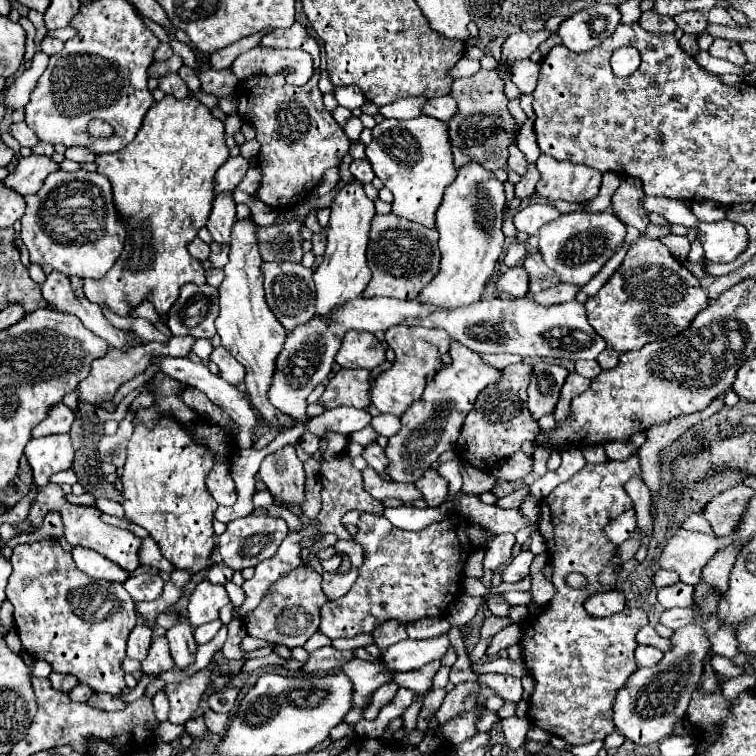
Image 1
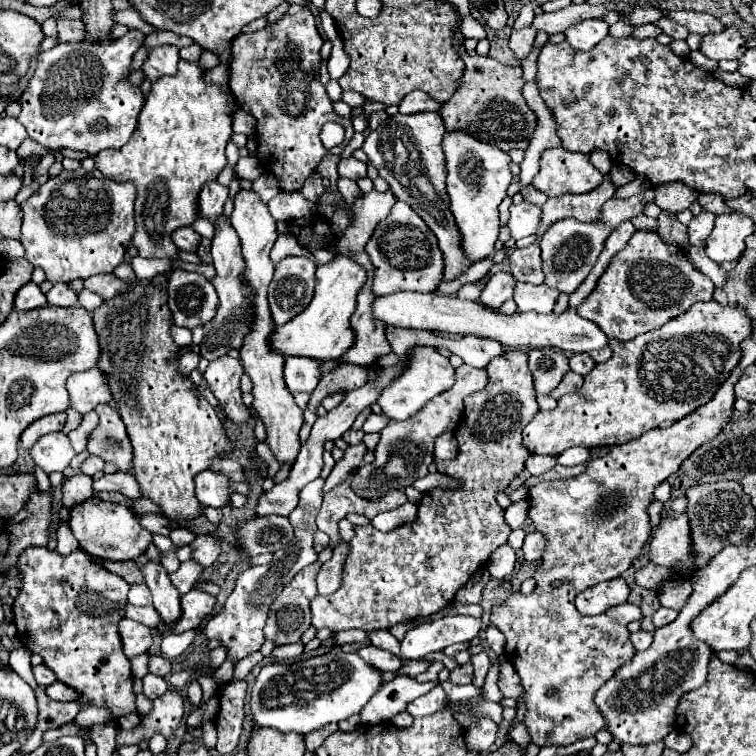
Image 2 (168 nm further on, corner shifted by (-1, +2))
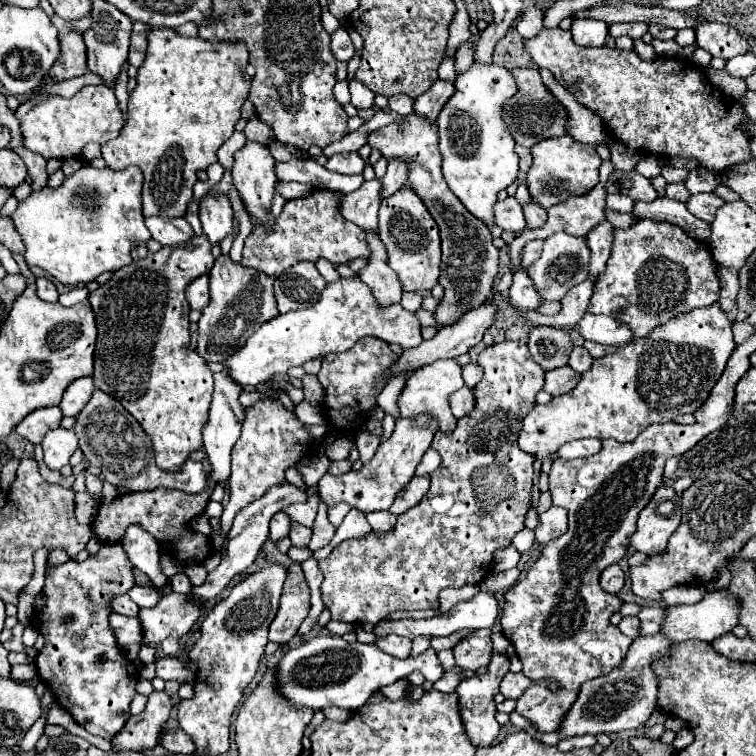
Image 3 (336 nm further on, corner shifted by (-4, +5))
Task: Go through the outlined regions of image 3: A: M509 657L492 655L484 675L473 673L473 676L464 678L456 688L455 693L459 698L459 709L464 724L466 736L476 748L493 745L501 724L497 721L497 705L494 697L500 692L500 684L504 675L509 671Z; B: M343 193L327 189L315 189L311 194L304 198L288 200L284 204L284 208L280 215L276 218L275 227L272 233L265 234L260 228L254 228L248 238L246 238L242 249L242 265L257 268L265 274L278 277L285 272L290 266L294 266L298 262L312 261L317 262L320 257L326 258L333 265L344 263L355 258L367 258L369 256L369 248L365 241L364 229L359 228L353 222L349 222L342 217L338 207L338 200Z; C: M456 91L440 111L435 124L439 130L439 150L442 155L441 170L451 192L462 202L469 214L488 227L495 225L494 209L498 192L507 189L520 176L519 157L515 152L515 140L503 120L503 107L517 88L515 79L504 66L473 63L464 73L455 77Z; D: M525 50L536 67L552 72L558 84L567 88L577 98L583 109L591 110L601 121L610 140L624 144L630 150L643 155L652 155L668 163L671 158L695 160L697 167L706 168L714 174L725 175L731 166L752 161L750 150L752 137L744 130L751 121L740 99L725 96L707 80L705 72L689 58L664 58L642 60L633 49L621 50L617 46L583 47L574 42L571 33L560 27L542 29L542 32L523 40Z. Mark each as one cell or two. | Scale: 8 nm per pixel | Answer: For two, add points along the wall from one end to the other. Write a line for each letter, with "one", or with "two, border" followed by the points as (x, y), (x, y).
A: one
B: one
C: one
D: one

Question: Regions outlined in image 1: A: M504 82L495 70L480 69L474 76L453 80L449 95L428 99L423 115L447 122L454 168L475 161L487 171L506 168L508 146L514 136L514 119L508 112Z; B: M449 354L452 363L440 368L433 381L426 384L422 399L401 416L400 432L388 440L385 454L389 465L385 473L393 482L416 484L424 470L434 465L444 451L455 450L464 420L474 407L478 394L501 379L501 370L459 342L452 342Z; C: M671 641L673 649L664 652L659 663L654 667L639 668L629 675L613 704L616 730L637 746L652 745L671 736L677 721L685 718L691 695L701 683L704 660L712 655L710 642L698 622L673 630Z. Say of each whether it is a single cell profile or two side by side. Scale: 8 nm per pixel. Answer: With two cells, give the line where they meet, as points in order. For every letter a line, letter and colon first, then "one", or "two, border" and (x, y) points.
A: two, border (449, 93), (456, 103), (456, 112), (448, 122)
B: one
C: one

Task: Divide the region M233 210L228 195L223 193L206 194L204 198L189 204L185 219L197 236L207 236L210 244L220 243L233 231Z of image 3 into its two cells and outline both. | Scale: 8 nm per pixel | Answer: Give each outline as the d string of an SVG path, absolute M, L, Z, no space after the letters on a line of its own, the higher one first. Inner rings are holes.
M223 193L206 194L197 201L197 213L202 224L203 233L210 244L220 243L233 231L233 210L228 195Z
M193 199L191 204L189 204L185 219L192 226L192 229L194 229L194 233L197 234L197 236L201 236L203 233L202 224L200 223L200 219L198 217L198 211L199 207L197 206L197 200Z

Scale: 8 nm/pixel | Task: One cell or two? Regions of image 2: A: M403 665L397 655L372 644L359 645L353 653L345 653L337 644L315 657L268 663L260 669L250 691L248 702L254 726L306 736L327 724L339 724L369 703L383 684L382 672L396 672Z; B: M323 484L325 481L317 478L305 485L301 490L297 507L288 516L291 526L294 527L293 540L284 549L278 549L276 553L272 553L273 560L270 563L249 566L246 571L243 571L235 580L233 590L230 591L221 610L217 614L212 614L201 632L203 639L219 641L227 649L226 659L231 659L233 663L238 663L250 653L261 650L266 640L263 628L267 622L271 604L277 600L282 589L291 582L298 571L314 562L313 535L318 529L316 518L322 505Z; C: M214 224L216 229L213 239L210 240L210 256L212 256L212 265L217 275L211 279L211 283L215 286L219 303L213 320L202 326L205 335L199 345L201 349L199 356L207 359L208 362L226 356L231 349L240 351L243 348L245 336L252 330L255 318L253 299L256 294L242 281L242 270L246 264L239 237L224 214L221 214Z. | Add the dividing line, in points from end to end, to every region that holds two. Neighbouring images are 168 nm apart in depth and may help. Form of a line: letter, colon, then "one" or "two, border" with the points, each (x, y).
A: two, border (355, 650), (369, 665), (382, 671)
B: one
C: one

